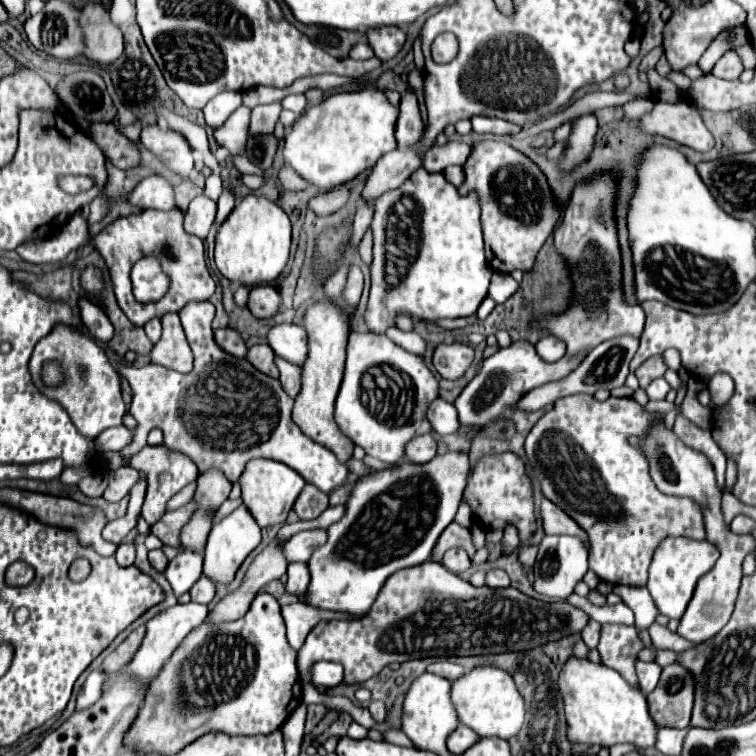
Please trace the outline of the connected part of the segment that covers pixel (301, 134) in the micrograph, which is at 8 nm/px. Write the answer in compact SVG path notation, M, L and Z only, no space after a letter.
M378 88L330 94L324 102L308 108L288 128L282 150L284 160L320 190L342 186L350 180L350 172L368 170L380 156L396 150L394 133L398 114L398 107L392 106Z

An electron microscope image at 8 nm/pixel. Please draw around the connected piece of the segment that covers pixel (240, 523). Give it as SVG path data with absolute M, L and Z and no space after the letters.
M242 504L238 506L232 514L228 514L222 522L214 524L206 542L206 550L204 550L204 574L212 580L212 582L220 582L220 584L230 584L238 572L238 568L242 566L242 562L246 560L246 556L260 544L260 526L258 522L252 518L252 514L248 512L248 508Z

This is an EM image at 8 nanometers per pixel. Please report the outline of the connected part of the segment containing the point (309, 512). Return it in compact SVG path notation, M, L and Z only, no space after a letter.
M306 484L294 502L294 510L300 516L300 520L314 520L326 508L328 508L328 494L316 488L314 484Z

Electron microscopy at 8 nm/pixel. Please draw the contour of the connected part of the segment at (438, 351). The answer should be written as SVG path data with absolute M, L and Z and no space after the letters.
M452 342L452 344L438 344L432 354L432 364L436 372L446 380L460 378L474 360L474 348L468 344Z

